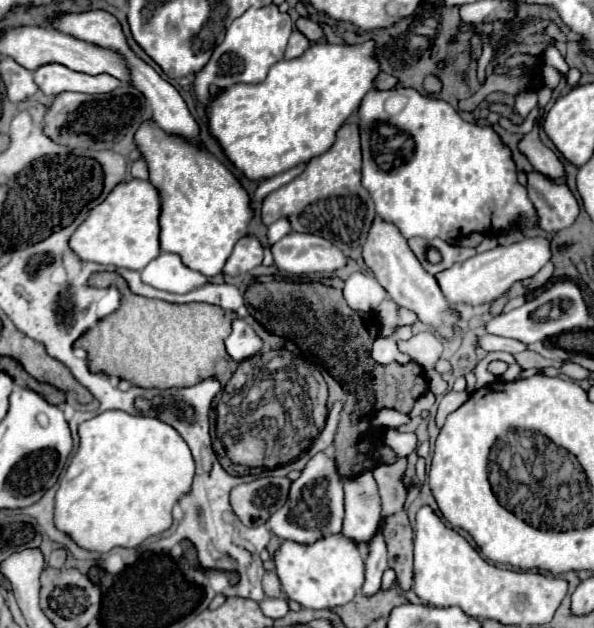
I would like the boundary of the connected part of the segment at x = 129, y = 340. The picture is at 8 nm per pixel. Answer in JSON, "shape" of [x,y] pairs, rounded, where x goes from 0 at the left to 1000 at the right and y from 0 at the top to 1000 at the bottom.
{"shape":[[[163,435],[153,451],[187,451],[207,467],[204,489],[170,508],[160,524],[146,527],[126,546],[126,553],[146,556],[153,568],[153,591],[184,594],[231,616],[288,619],[322,616],[325,610],[355,600],[362,578],[369,572],[386,572],[379,540],[389,527],[392,508],[399,505],[392,495],[379,495],[352,482],[291,486],[268,476],[224,470],[200,435]]]}

